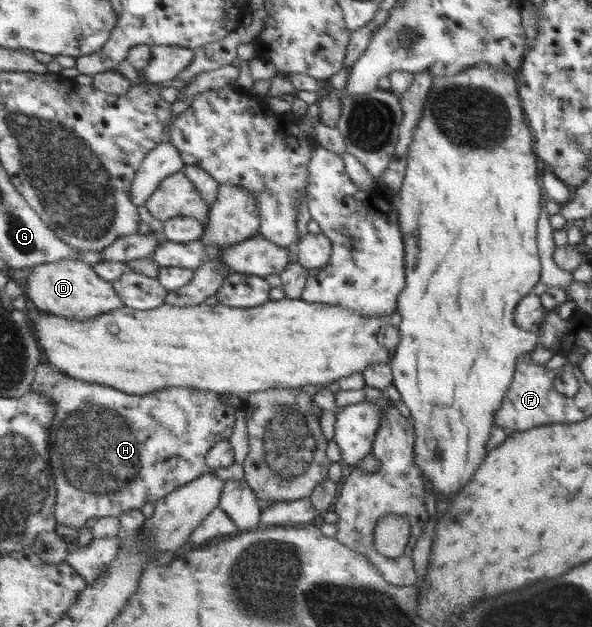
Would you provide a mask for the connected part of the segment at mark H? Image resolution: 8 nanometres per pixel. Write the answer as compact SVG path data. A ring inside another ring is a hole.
M42 362L40 366L38 366L33 391L47 395L56 402L56 418L54 418L54 424L50 426L49 445L50 462L56 468L54 475L58 488L56 519L58 523L72 527L75 530L83 528L85 524L87 524L87 520L93 518L93 516L99 519L108 516L120 517L129 509L139 510L141 506L145 506L145 504L149 504L149 502L154 504L157 500L167 497L168 494L181 488L181 486L188 485L189 482L195 481L196 478L212 472L213 470L208 466L209 451L217 442L229 440L229 438L233 436L235 420L237 420L236 408L223 402L220 399L220 394L211 390L173 386L163 390L156 390L156 392L147 395L127 394L125 391L117 390L117 387L111 388L111 386L105 386L101 383L85 382L69 377L47 362Z

